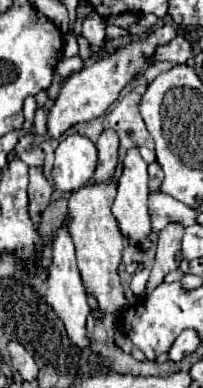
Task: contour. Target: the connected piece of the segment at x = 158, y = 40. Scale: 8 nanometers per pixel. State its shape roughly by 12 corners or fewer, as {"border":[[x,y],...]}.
{"border":[[163,25],[107,51],[63,83],[49,135],[101,117],[177,37]]}

